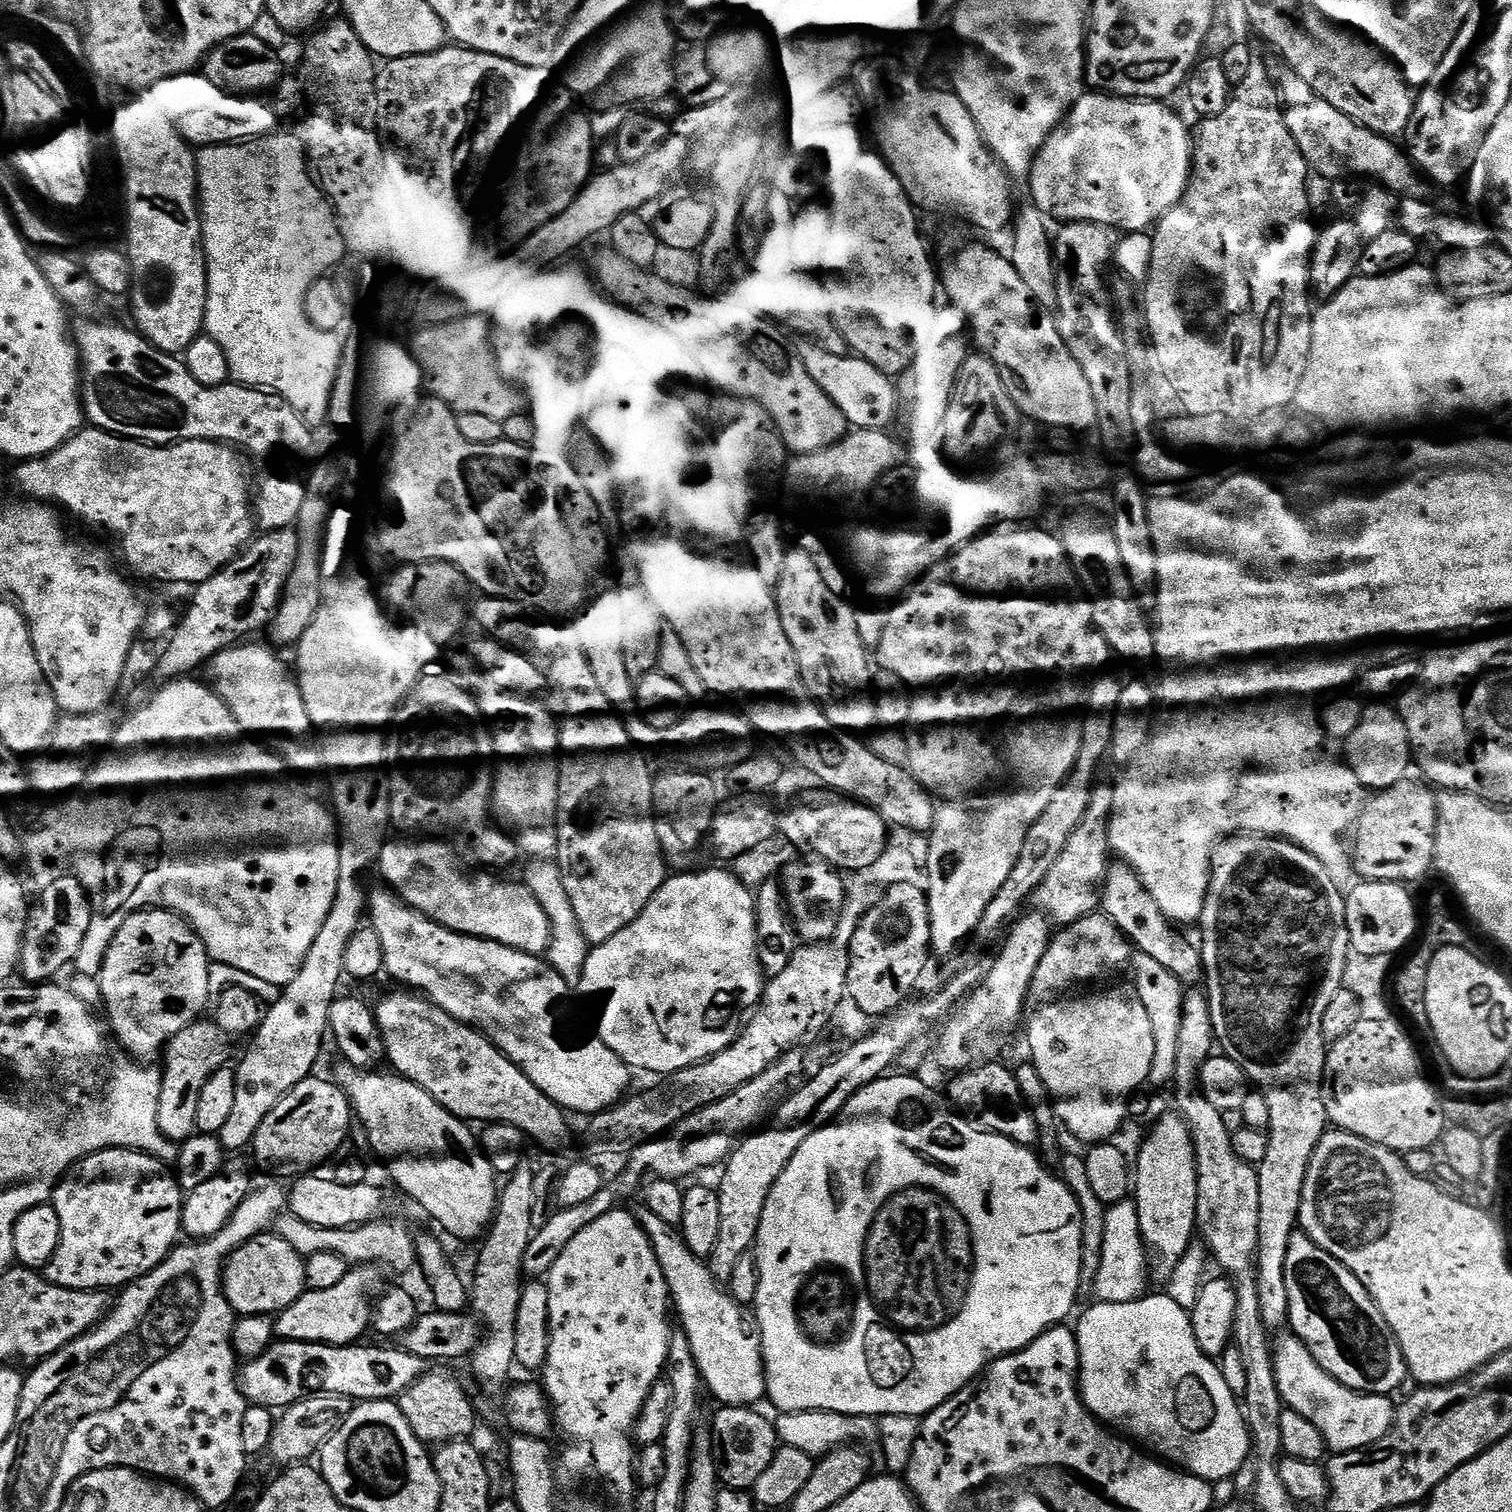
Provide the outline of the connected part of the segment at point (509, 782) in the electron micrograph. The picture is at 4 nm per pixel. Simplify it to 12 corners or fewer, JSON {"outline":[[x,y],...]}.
{"outline":[[532,760],[500,764],[494,812],[518,848],[556,855],[558,772]]}

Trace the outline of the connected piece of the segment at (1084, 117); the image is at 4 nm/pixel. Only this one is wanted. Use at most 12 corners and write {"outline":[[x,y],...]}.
{"outline":[[1092,90],[1040,147],[1035,207],[1147,233],[1184,197],[1193,133]]}

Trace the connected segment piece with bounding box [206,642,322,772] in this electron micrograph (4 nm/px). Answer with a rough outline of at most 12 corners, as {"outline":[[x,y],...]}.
{"outline":[[267,643],[213,656],[207,679],[245,733],[292,740],[287,767],[319,747],[300,681]]}

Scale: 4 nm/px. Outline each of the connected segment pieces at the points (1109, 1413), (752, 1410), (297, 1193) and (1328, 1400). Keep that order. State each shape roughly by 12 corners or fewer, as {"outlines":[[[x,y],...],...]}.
{"outlines":[[[1170,1295],[1074,1324],[1101,1424],[1209,1482],[1254,1448]],[[717,1407],[718,1480],[752,1489],[776,1457],[776,1426],[755,1407]],[[304,1174],[286,1208],[310,1226],[357,1228],[385,1215],[372,1182]],[[1295,1334],[1274,1344],[1278,1390],[1329,1453],[1392,1429],[1388,1396],[1326,1374]]]}

